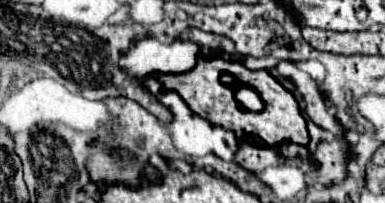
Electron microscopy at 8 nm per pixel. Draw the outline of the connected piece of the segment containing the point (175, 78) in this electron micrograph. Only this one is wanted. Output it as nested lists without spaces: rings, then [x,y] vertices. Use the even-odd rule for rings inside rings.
[[[200,55],[194,69],[186,73],[174,73],[174,75],[150,73],[150,77],[156,79],[164,91],[178,93],[186,101],[186,105],[192,109],[192,113],[196,113],[198,117],[206,119],[212,125],[234,131],[240,141],[252,141],[252,145],[264,145],[264,147],[274,147],[286,141],[308,145],[310,141],[306,119],[300,115],[294,95],[288,93],[268,71],[250,71],[244,63],[238,63],[238,61]],[[226,73],[234,77],[236,81],[234,85],[224,85],[220,81],[220,77]],[[238,85],[246,85],[260,95],[260,99],[264,101],[264,109],[260,113],[246,111],[244,107],[240,107],[240,103],[236,101]]]

